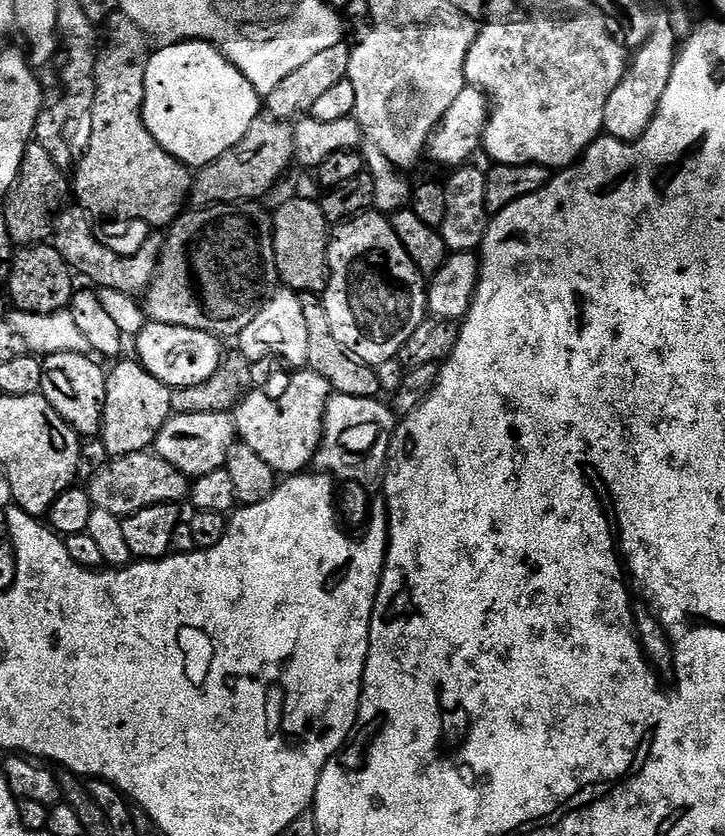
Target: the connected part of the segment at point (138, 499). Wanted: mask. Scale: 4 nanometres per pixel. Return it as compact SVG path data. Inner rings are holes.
M152 450L109 459L103 468L95 469L92 478L86 484L86 495L92 507L101 508L121 518L132 516L138 510L146 510L155 504L176 504L190 492L189 477L170 466L170 462Z

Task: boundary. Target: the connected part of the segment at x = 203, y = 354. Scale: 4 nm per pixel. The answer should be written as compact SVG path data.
M145 323L143 330L134 338L135 359L146 371L167 384L173 390L191 390L196 384L205 384L218 370L222 359L221 337L211 336L202 330L186 330L186 326L166 326L165 324Z

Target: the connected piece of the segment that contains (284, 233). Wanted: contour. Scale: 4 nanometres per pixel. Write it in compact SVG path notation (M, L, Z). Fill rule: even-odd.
M290 198L279 205L272 216L272 242L276 255L279 279L297 294L323 293L328 285L328 242L330 225L319 203L313 200Z

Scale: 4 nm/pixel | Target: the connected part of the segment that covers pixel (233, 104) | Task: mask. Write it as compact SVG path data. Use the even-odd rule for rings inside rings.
M182 40L178 44L165 44L157 49L149 58L148 65L142 68L144 104L140 108L140 115L144 117L144 126L159 148L180 164L185 164L189 170L199 170L222 158L222 154L246 138L250 126L261 115L262 97L215 45L207 44L204 40Z

